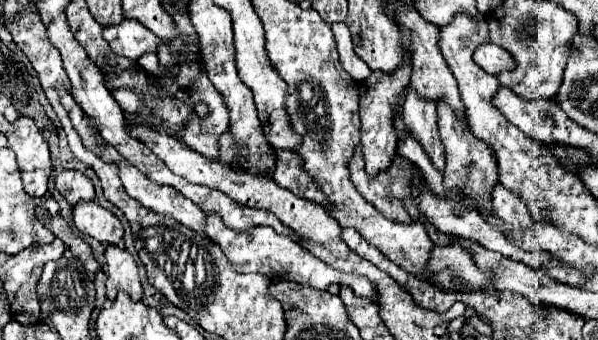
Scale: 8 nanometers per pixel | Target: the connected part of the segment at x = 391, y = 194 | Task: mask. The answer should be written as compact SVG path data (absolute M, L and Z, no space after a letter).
M357 147L351 163L349 163L349 169L351 169L351 181L355 183L355 187L359 189L361 195L365 195L367 201L373 203L373 207L377 211L381 211L387 219L391 221L399 221L399 223L413 223L413 219L409 217L409 213L405 211L403 207L403 199L411 193L411 177L413 177L413 171L417 171L415 165L411 165L407 159L403 159L401 155L397 155L391 163L391 167L383 173L379 173L377 177L369 177L365 173L365 161L363 161L363 155L361 155L361 149Z

